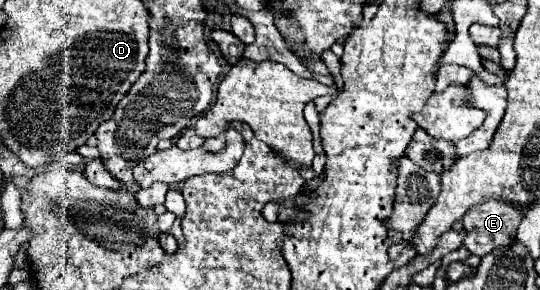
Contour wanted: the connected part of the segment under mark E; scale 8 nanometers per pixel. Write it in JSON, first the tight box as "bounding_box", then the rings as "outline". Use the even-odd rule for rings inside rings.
{"bounding_box":[462,201,523,256],"outline":[[[487,201],[474,205],[462,220],[468,232],[464,246],[476,256],[486,256],[498,246],[508,246],[512,244],[523,217],[518,208],[503,202]]]}

